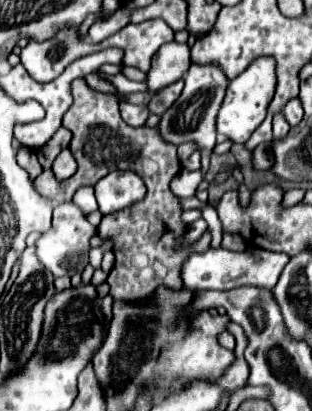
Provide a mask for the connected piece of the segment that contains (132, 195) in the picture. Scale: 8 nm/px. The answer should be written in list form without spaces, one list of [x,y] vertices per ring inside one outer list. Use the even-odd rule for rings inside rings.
[[[110,172],[94,186],[102,214],[112,214],[144,200],[147,188],[136,172]]]

